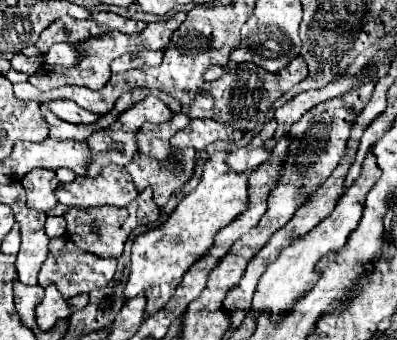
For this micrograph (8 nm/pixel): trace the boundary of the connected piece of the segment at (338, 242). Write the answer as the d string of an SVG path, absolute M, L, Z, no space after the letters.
M368 162L368 164L364 166L364 170L362 170L362 176L356 180L356 184L350 188L350 192L336 204L334 212L332 212L328 218L324 218L316 228L312 228L312 232L304 234L302 238L294 240L288 248L284 248L284 250L278 254L278 258L266 268L266 272L262 274L262 278L260 278L260 282L258 282L256 304L262 304L262 306L272 308L274 320L278 320L278 316L280 316L286 308L290 308L290 304L294 304L294 300L300 300L300 296L306 294L306 292L310 292L310 288L318 282L318 274L314 272L318 260L320 260L324 254L328 254L328 252L338 252L338 250L346 244L350 232L352 232L352 230L358 226L358 222L360 222L360 216L362 216L362 210L364 210L364 198L366 198L366 194L368 194L370 188L378 182L378 172L376 172L376 170L378 170L376 164Z

